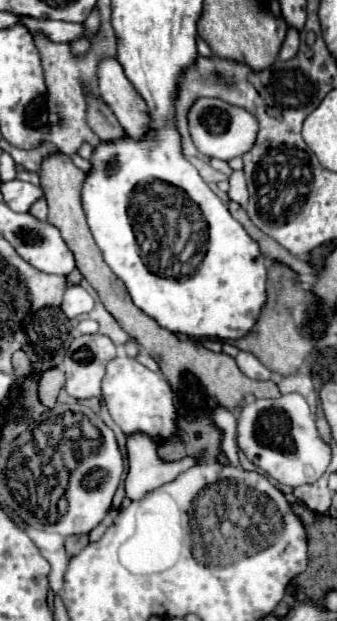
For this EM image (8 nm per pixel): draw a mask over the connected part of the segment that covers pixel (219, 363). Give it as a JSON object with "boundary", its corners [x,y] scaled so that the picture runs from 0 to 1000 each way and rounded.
{"boundary":[[[193,246],[139,250],[122,262],[116,288],[122,288],[122,304],[145,333],[139,356],[181,372],[187,388],[205,395],[205,401],[223,411],[228,433],[240,436],[240,443],[288,469],[300,488],[312,491],[312,498],[323,498],[323,504],[335,504],[359,530],[371,530],[371,536],[383,536],[418,556],[418,562],[430,562],[448,572],[472,572],[478,578],[472,591],[519,633],[519,652],[531,665],[531,697],[507,704],[501,710],[484,710],[466,733],[484,742],[525,742],[555,733],[602,733],[602,739],[644,736],[650,720],[656,720],[656,694],[638,684],[626,684],[620,665],[638,652],[662,652],[685,662],[709,655],[727,646],[733,633],[745,630],[745,610],[733,610],[703,594],[703,585],[691,575],[668,568],[632,568],[573,546],[537,549],[519,536],[484,530],[460,514],[436,510],[418,498],[395,491],[365,452],[323,433],[323,427],[312,427],[300,404],[288,401],[264,375],[246,337],[240,337],[240,291],[252,288],[252,279],[217,266],[205,250]]]}

